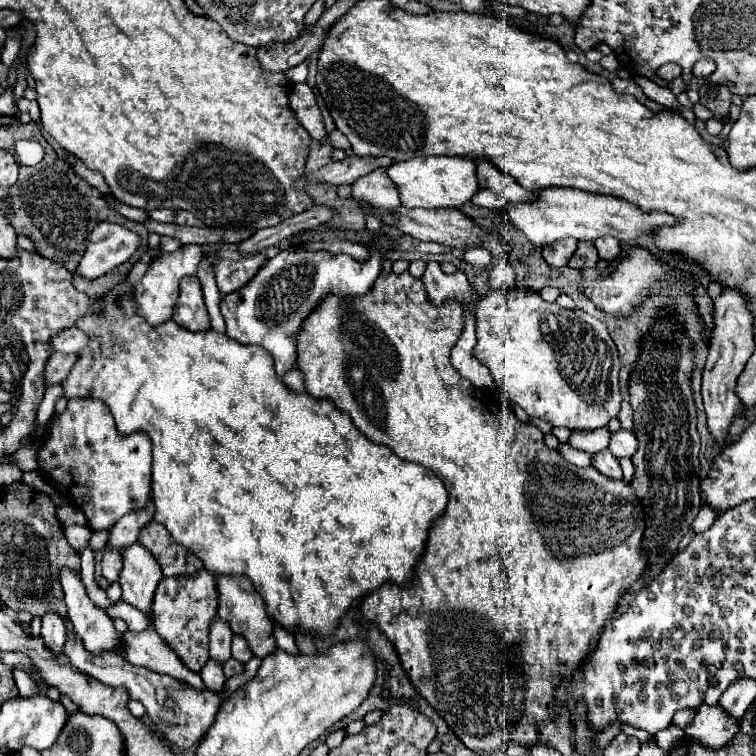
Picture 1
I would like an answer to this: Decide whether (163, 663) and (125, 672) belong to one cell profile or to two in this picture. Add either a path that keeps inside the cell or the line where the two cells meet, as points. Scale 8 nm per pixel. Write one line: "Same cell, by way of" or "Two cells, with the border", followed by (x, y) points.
Two cells, with the border (123, 654), (124, 659), (132, 663), (132, 665), (147, 667), (162, 675), (169, 675), (182, 683), (187, 683), (196, 691), (202, 692), (207, 690)

